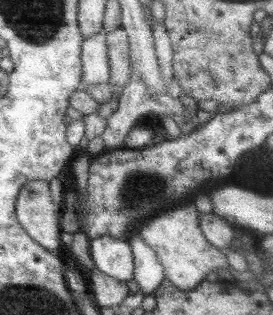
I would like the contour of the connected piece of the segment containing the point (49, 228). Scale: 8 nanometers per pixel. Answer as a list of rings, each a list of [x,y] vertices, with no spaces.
[[[31,180],[19,194],[18,219],[23,228],[55,256],[65,251],[61,242],[63,205],[51,196],[51,186],[45,180]]]

